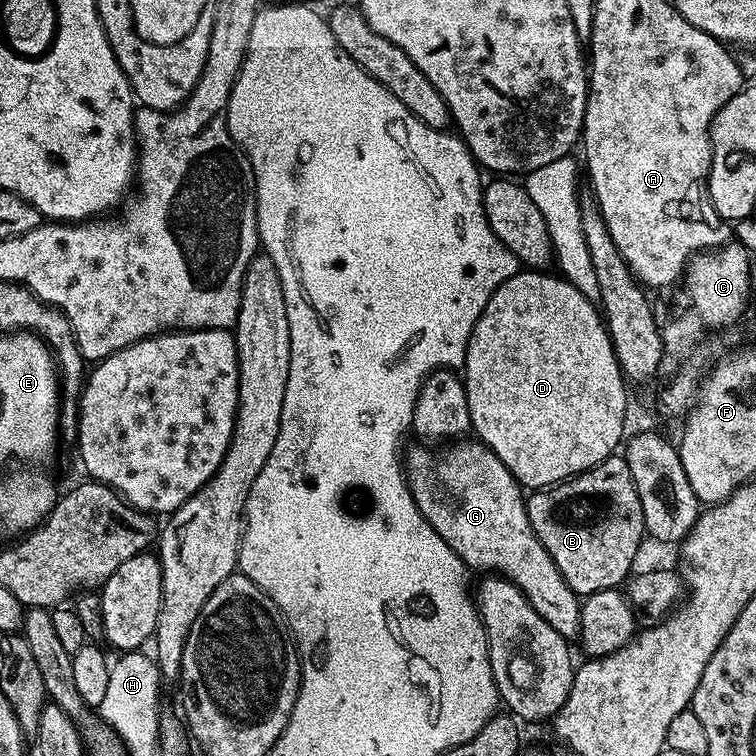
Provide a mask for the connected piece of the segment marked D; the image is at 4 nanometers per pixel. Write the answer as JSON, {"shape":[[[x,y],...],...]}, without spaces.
{"shape":[[[521,270],[494,290],[490,302],[486,302],[486,310],[474,326],[462,365],[462,379],[468,395],[470,418],[472,419],[471,431],[480,435],[477,437],[503,462],[513,478],[528,490],[543,490],[553,487],[582,472],[587,472],[590,468],[595,468],[605,458],[613,455],[625,439],[622,422],[626,400],[630,395],[629,389],[624,389],[626,377],[620,371],[620,364],[616,360],[612,343],[608,337],[608,329],[597,305],[591,304],[571,285],[570,281],[556,274],[547,276],[548,274],[544,270]]]}

